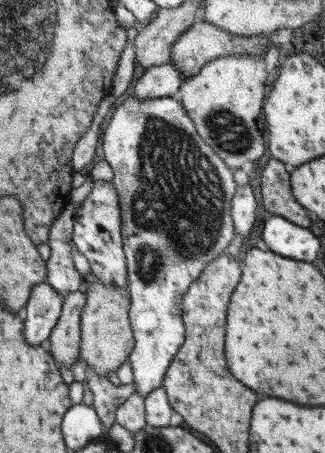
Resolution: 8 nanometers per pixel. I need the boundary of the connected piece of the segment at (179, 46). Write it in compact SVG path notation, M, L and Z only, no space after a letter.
M208 22L190 23L190 26L178 36L172 44L169 61L172 66L180 72L181 81L189 75L196 75L206 62L226 55L255 55L259 57L268 49L271 38L268 36L237 36L227 31L222 31L219 27Z

